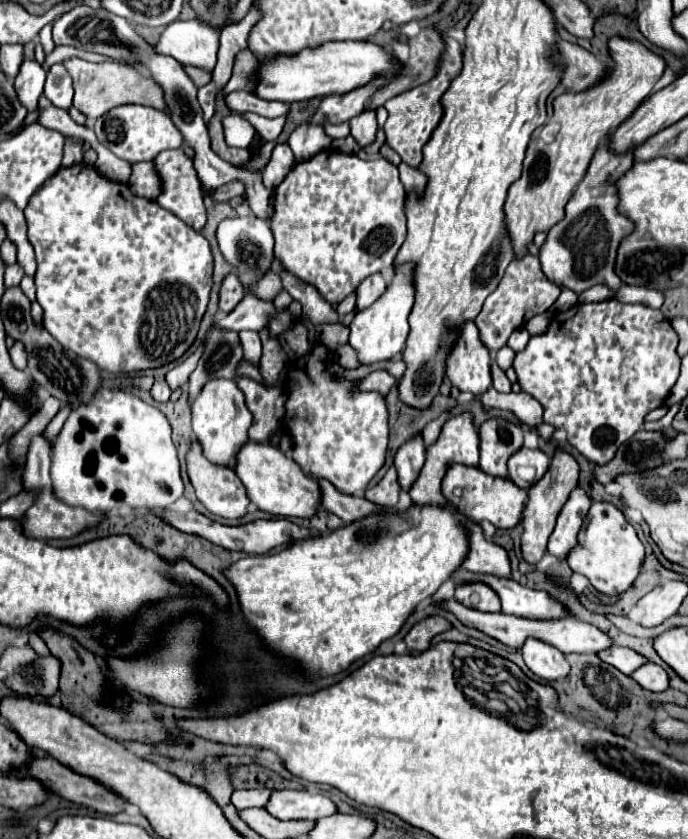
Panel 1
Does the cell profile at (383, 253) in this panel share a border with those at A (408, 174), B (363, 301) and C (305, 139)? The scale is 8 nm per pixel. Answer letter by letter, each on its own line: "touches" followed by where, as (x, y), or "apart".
A: touches (400, 180)
B: touches (366, 279)
C: touches (313, 156)

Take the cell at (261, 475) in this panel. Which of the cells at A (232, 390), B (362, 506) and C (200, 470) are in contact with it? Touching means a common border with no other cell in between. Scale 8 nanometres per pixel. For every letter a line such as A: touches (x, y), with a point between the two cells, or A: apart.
A: touches (238, 453)
B: touches (320, 491)
C: touches (244, 486)

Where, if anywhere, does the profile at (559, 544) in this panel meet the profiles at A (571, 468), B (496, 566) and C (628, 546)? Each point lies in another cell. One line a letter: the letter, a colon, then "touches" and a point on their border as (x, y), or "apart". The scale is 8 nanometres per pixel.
A: touches (557, 516)
B: apart
C: touches (580, 531)

